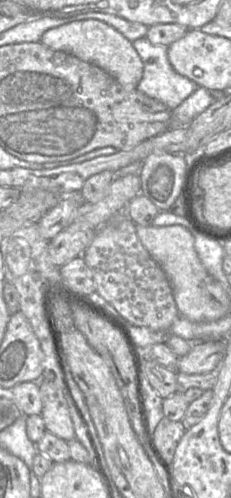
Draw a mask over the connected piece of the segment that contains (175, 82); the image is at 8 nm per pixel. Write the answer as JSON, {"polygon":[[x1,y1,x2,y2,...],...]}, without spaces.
{"polygon":[[146,37,132,44,144,63,138,91,173,110,200,87,173,69,168,59,169,46,153,45]]}

